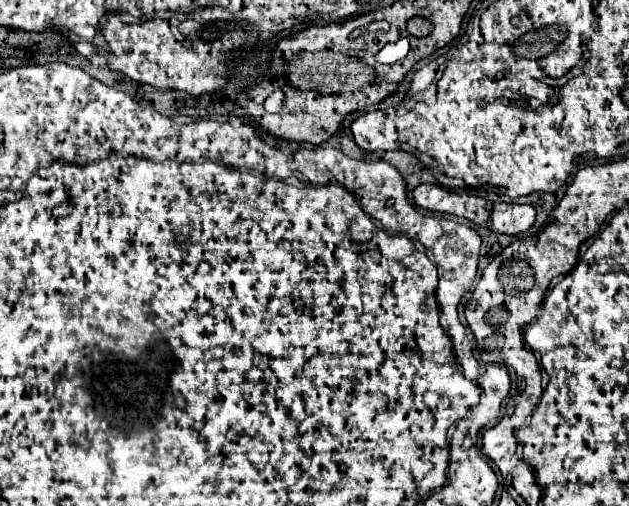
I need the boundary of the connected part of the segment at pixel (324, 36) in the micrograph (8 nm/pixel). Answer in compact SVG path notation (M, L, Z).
M346 21L342 25L326 25L326 27L318 27L312 25L300 33L296 33L294 37L282 39L278 43L278 49L282 55L288 53L298 53L304 47L328 47L328 45L344 45L348 41L348 35L362 23L368 21Z

